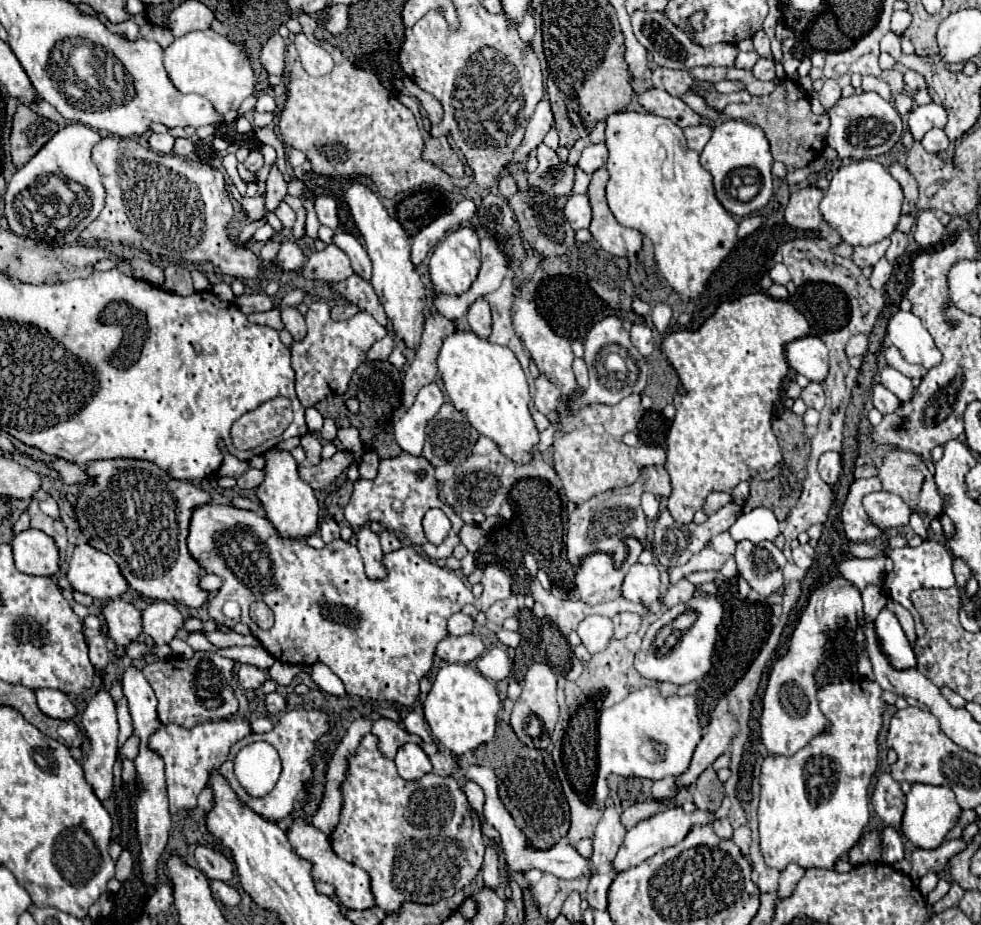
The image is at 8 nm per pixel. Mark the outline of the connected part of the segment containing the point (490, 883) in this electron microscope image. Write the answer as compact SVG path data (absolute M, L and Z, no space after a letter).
M494 843L486 847L482 875L484 875L484 885L488 889L496 891L500 887L500 883L502 883L502 859L500 859L500 851Z

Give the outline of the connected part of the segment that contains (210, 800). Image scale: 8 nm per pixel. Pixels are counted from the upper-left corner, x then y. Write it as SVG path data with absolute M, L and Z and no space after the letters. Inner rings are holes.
M206 785L206 787L202 789L202 793L198 795L198 807L200 807L200 809L204 809L206 813L214 807L214 795L212 795L210 785Z

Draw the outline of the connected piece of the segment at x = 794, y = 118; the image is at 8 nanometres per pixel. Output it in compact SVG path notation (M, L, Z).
M784 79L776 81L776 89L764 97L752 97L750 103L732 103L722 111L728 119L742 119L746 123L758 125L770 143L770 153L776 161L782 161L788 171L796 171L808 163L812 163L826 145L828 131L828 115L816 115L810 109L808 93L794 81Z

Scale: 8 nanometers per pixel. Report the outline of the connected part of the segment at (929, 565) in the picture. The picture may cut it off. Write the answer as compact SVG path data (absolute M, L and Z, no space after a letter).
M924 541L920 547L902 547L888 551L888 557L894 561L894 569L884 579L884 589L892 601L898 601L904 609L908 609L916 621L916 635L924 635L922 621L918 617L918 611L910 603L910 593L914 589L950 589L954 587L954 573L952 573L952 555L946 545L936 541Z

